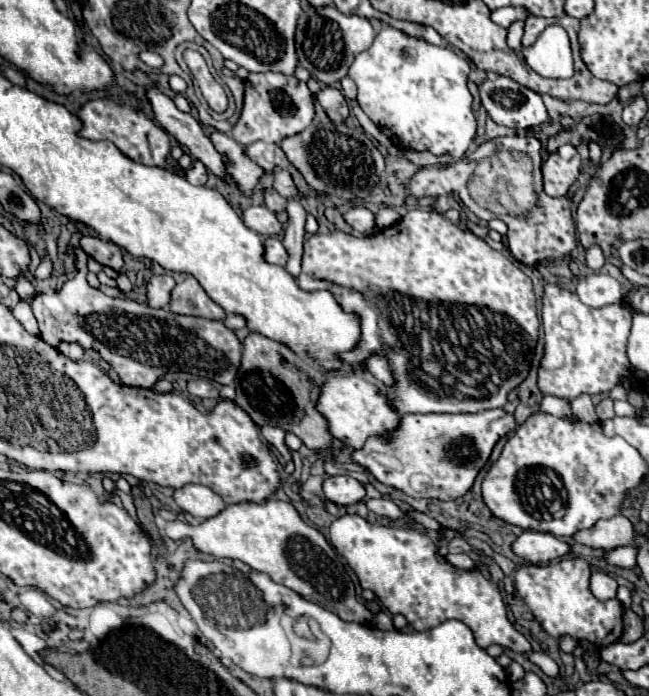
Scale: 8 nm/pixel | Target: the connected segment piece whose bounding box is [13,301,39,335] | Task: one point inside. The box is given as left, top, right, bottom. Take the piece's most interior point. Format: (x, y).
(24, 315)

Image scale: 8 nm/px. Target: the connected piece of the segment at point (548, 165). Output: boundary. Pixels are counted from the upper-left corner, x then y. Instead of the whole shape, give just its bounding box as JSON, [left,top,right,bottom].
[543,145,581,197]

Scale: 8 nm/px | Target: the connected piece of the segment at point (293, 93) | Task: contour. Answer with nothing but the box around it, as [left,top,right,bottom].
[231,73,315,145]

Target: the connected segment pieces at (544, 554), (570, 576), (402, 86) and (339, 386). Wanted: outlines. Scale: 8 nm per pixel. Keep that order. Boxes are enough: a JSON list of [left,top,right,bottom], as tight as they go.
[[513,531,571,563],[515,557,623,649],[349,25,475,159],[317,369,401,449]]

